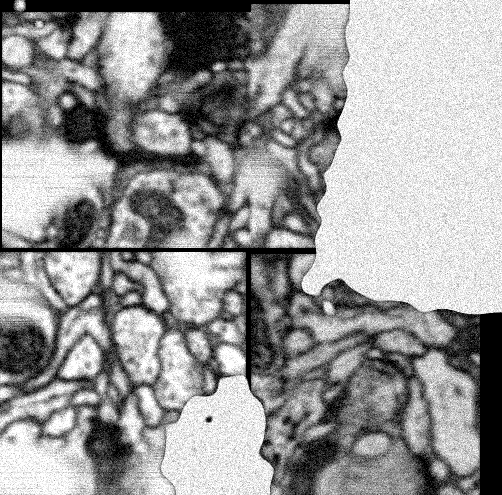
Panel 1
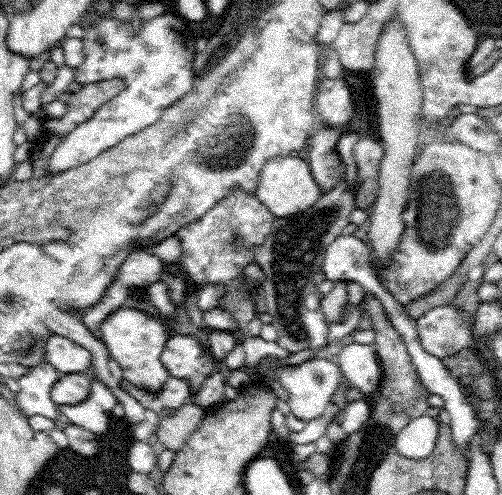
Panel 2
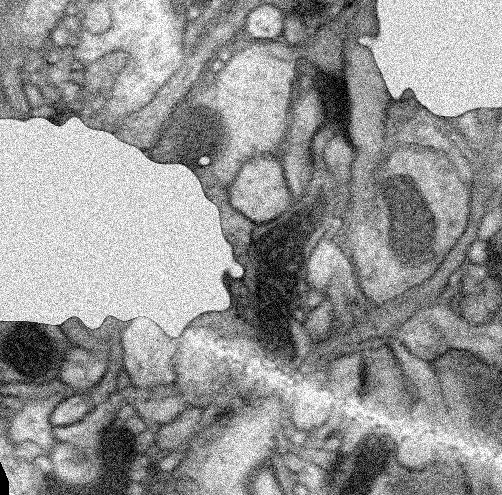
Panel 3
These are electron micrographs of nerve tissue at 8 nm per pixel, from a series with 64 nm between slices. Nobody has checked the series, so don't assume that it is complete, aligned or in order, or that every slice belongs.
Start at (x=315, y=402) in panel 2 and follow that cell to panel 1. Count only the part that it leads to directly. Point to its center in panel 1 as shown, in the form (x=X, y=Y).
(x=272, y=391)

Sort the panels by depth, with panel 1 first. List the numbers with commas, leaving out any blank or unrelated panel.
1, 3, 2

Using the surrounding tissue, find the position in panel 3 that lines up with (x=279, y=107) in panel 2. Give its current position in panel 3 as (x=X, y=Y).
(x=256, y=110)

